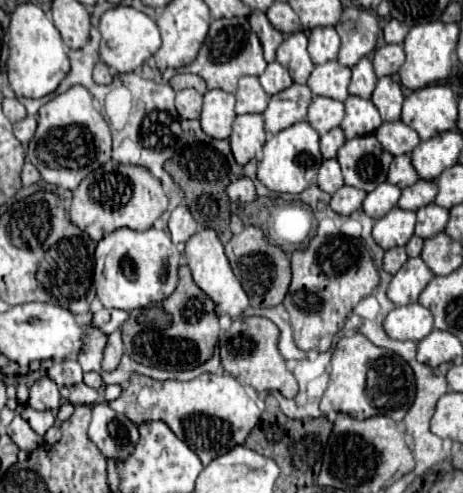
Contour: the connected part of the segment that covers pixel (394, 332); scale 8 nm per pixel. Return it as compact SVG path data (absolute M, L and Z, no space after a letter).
M409 303L395 307L383 321L383 327L391 339L421 341L433 331L433 315L421 303Z

